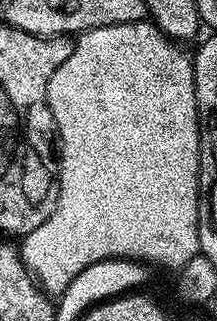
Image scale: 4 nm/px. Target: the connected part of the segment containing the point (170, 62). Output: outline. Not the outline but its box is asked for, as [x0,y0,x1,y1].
[21,21,199,297]

